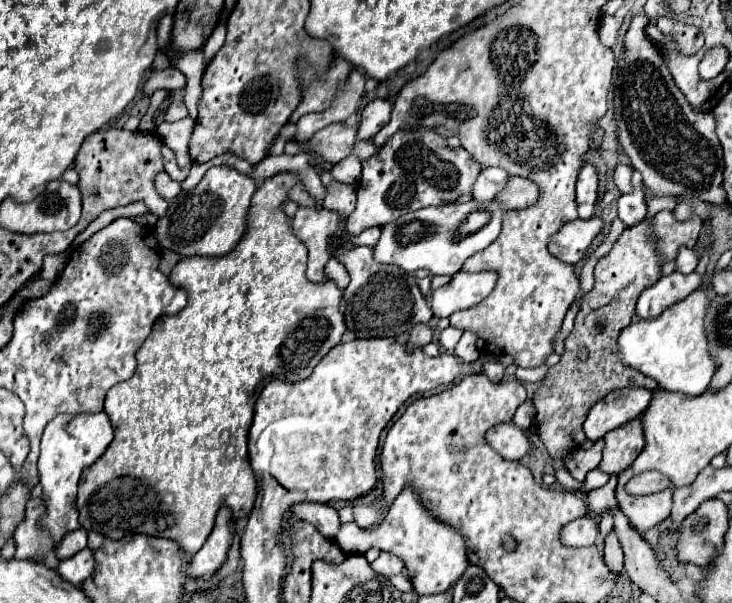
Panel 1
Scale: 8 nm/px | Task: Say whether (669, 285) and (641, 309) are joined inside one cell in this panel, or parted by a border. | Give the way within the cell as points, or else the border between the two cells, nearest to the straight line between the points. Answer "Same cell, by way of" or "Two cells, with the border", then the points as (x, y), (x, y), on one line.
Same cell, by way of (645, 299)

